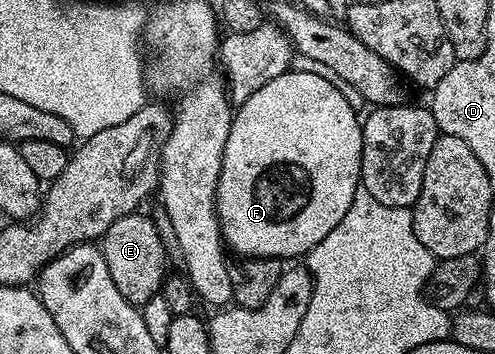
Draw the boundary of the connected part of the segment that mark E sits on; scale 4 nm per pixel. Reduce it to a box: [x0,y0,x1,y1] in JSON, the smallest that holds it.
[101,211,169,306]

